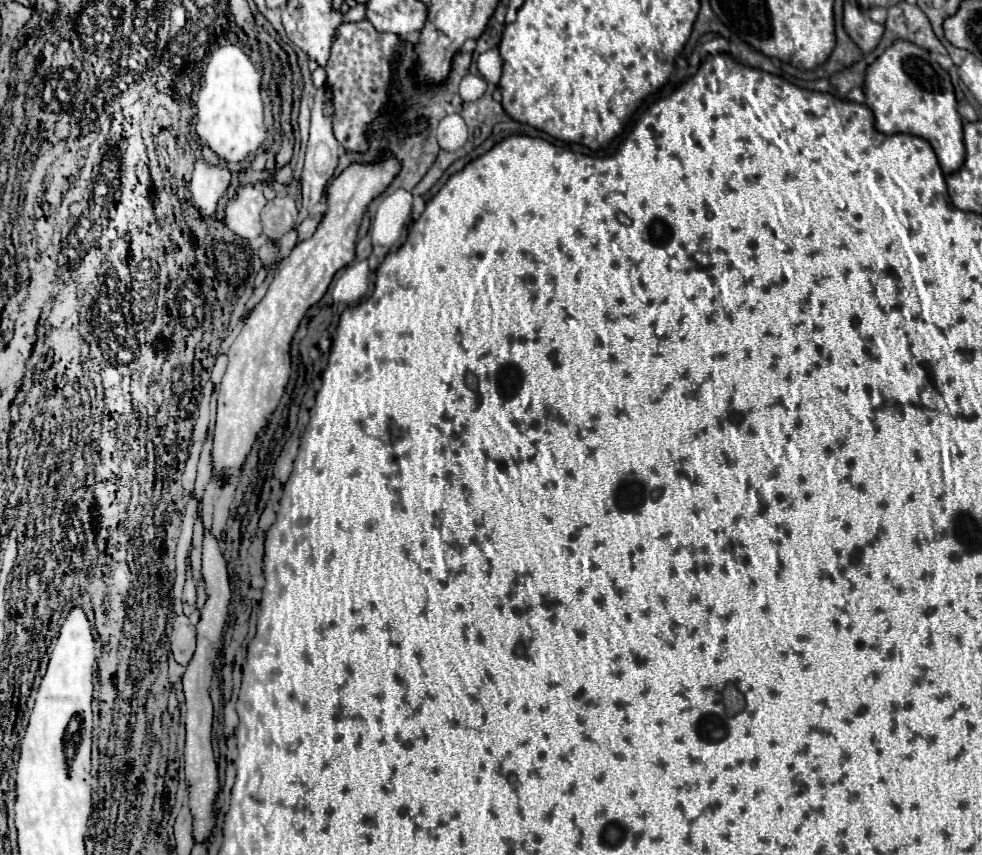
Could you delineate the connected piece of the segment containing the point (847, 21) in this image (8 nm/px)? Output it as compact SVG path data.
M846 2L844 6L844 28L848 32L848 36L858 44L858 48L868 54L872 52L878 42L880 36L884 34L884 26L872 22L868 16L864 16L854 4Z

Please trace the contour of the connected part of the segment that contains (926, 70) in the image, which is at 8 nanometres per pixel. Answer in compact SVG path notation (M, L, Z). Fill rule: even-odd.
M896 40L866 70L866 106L874 112L876 130L884 134L912 134L930 142L938 156L942 172L948 176L964 164L962 118L950 74L934 60L934 56L916 44Z

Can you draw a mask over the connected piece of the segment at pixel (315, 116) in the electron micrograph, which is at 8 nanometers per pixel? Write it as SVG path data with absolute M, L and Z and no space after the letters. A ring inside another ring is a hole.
M326 86L316 90L314 96L314 108L312 108L312 124L310 124L310 138L306 146L306 158L304 158L304 170L302 170L302 208L300 208L300 220L310 214L310 208L322 202L324 190L328 182L334 176L334 170L338 166L338 156L342 154L340 144L336 142L332 134L332 96Z

